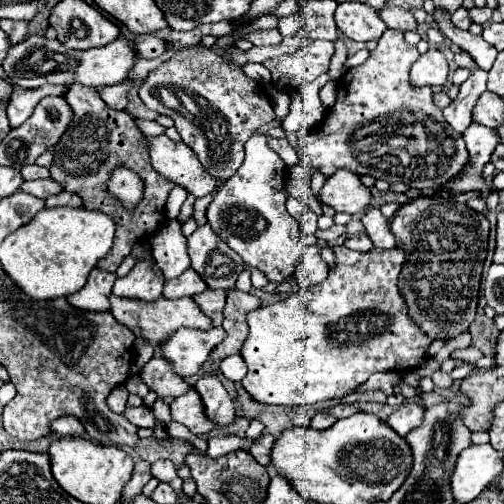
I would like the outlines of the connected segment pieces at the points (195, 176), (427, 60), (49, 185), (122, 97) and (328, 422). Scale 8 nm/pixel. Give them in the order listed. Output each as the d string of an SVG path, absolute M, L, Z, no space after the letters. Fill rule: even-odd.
M158 135L144 137L144 143L148 147L152 169L186 189L196 199L208 195L218 185L218 181L200 165L194 151L182 141L172 141L166 135Z
M430 47L424 55L418 57L418 61L412 65L410 81L414 85L444 85L448 77L448 63L440 49Z
M38 179L38 181L24 181L20 189L38 199L48 199L50 195L60 193L62 185L58 185L54 179Z
M124 81L122 85L110 85L106 89L100 89L100 99L116 111L124 111L128 103L127 95L130 87L132 87L130 81Z
M316 413L312 417L312 429L328 429L334 425L334 421L336 421L336 417L330 413Z

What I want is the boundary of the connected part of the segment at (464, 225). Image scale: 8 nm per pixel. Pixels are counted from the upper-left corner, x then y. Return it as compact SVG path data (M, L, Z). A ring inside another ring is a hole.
M416 197L398 209L390 221L390 231L396 237L396 247L406 253L404 267L400 273L400 293L406 299L410 319L426 333L430 339L454 339L468 331L476 315L478 287L482 265L486 259L488 231L490 223L486 215L472 211L466 203L458 203L446 197Z

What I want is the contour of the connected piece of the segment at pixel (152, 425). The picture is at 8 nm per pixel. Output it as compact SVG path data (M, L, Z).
M126 407L126 417L132 425L136 427L148 427L148 429L156 429L156 417L152 417L152 413L146 407Z

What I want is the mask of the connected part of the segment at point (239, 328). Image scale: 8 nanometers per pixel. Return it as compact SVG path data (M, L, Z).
M232 289L226 297L226 307L224 307L224 321L222 321L222 329L226 331L226 337L220 345L214 347L214 351L210 353L212 361L222 361L230 355L236 355L244 343L244 339L248 337L248 325L246 325L246 313L254 311L260 307L258 297Z

